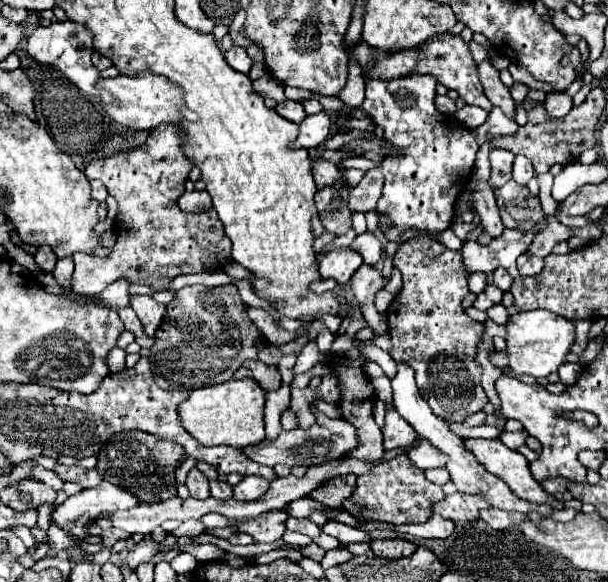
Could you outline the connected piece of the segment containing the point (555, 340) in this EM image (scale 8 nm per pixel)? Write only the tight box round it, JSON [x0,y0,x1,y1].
[492,309,576,377]

